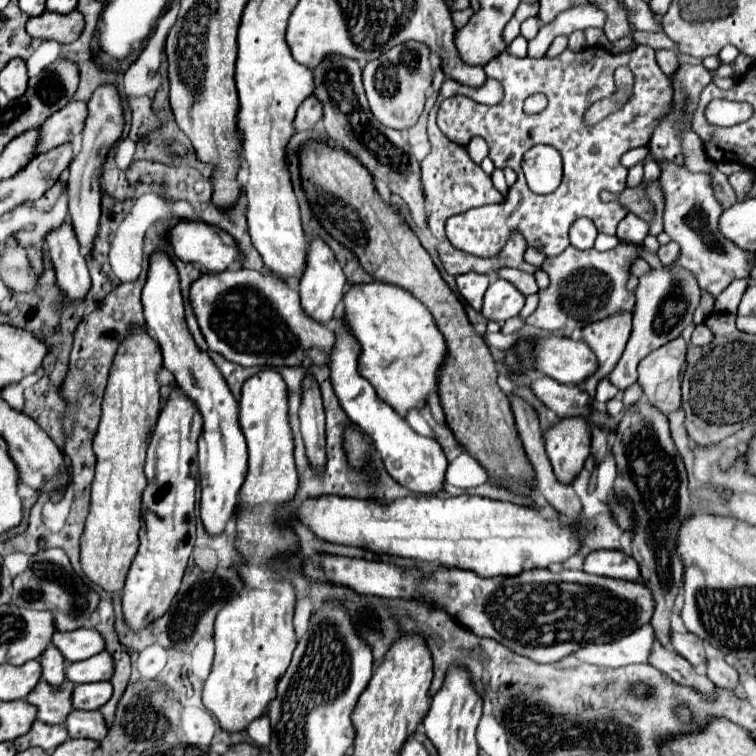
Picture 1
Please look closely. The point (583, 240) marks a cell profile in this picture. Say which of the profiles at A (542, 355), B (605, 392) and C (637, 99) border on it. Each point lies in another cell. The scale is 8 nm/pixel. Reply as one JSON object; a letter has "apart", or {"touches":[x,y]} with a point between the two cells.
{"A":"apart","B":"apart","C":{"touches":[578,219]}}

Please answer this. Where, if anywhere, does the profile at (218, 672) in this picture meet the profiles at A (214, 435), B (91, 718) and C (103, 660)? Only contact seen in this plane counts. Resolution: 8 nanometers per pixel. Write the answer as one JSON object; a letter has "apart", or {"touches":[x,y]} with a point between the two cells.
{"A":{"touches":[246,452]},"B":"apart","C":"apart"}

